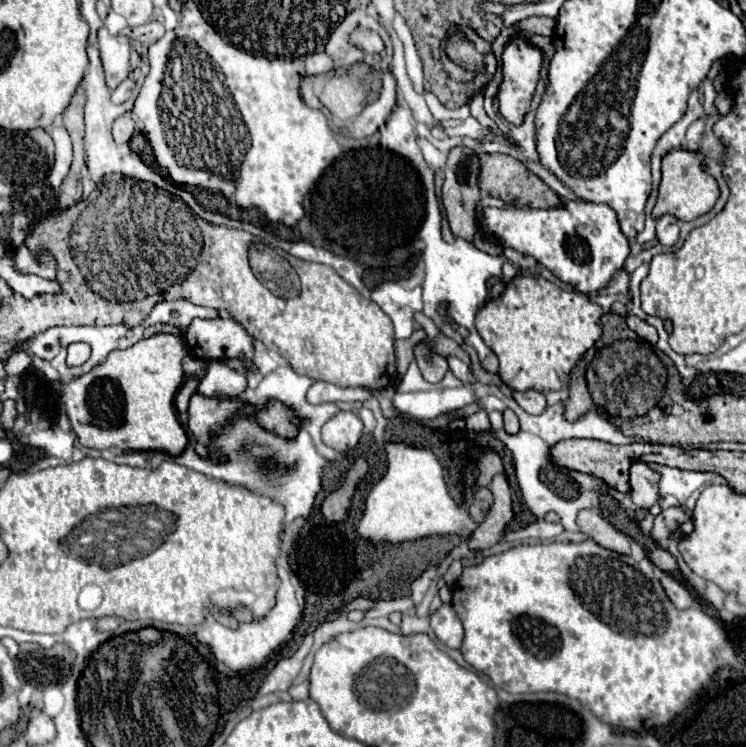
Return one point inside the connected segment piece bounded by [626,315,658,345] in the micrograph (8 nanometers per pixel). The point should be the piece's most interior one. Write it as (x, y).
(645, 331)

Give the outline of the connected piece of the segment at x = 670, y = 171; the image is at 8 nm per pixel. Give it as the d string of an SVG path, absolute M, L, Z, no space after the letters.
M672 149L662 157L662 181L658 189L658 199L652 215L660 217L664 213L674 215L678 221L692 221L704 213L708 213L718 201L720 191L718 183L712 175L704 171L704 155L700 151L688 149Z

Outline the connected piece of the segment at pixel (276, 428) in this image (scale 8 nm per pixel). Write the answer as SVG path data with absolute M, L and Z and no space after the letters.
M270 401L270 405L264 411L260 411L258 423L282 437L296 435L296 423L292 421L292 411L280 405L278 401Z

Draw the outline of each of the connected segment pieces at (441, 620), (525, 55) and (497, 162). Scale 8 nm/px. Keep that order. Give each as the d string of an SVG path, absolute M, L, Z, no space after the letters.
M442 605L430 615L430 625L436 635L440 635L440 641L452 649L460 649L464 641L464 629L460 619L456 619L456 613L452 605Z
M514 35L502 53L502 83L500 83L498 95L496 95L498 97L498 111L506 121L510 121L516 127L522 125L524 115L530 109L530 101L536 93L536 85L540 79L542 63L544 63L544 51L538 49L536 45L532 45L522 35Z
M480 153L480 175L478 185L482 193L488 193L492 197L502 199L506 205L514 207L530 207L530 209L548 209L554 205L560 205L560 199L554 191L550 191L536 175L530 173L530 169L516 157L502 155L502 153Z

